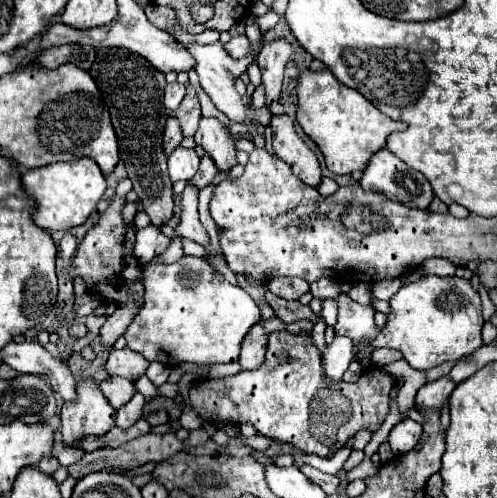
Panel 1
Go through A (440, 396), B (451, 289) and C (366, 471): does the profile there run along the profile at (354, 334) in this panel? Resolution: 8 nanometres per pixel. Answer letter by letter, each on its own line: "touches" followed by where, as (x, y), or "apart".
A: apart
B: touches (376, 336)
C: apart

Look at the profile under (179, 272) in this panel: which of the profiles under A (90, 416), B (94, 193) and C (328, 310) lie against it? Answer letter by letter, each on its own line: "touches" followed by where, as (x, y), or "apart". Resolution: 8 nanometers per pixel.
A: apart
B: apart
C: apart

